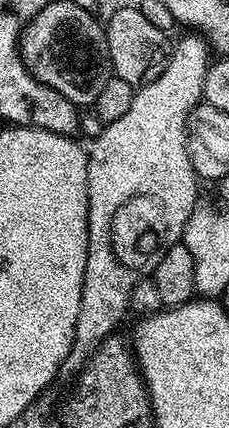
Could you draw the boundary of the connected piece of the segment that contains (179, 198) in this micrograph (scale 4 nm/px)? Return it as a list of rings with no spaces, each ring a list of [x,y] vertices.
[[[186,34],[182,41],[173,45],[170,61],[164,70],[164,74],[160,74],[160,78],[156,78],[152,82],[141,85],[135,91],[132,98],[132,106],[128,110],[128,114],[123,114],[121,118],[109,121],[105,125],[106,128],[98,136],[98,141],[94,145],[89,145],[88,159],[86,162],[86,185],[88,186],[88,202],[90,209],[88,210],[88,262],[84,270],[84,286],[82,287],[82,297],[80,298],[80,314],[76,318],[76,326],[74,327],[74,345],[70,347],[68,358],[62,364],[62,372],[68,374],[77,373],[82,365],[90,359],[90,355],[100,347],[102,342],[109,336],[115,335],[118,323],[122,320],[122,315],[127,315],[130,306],[130,295],[136,286],[138,280],[145,280],[154,271],[154,267],[160,262],[163,252],[166,252],[172,245],[179,243],[182,238],[182,232],[186,228],[188,218],[193,214],[198,200],[198,184],[200,185],[200,177],[194,170],[194,164],[190,160],[190,150],[188,147],[188,121],[191,112],[198,107],[203,99],[202,91],[204,90],[204,82],[206,81],[206,71],[210,69],[212,63],[212,52],[208,47],[205,39],[197,34]]]

